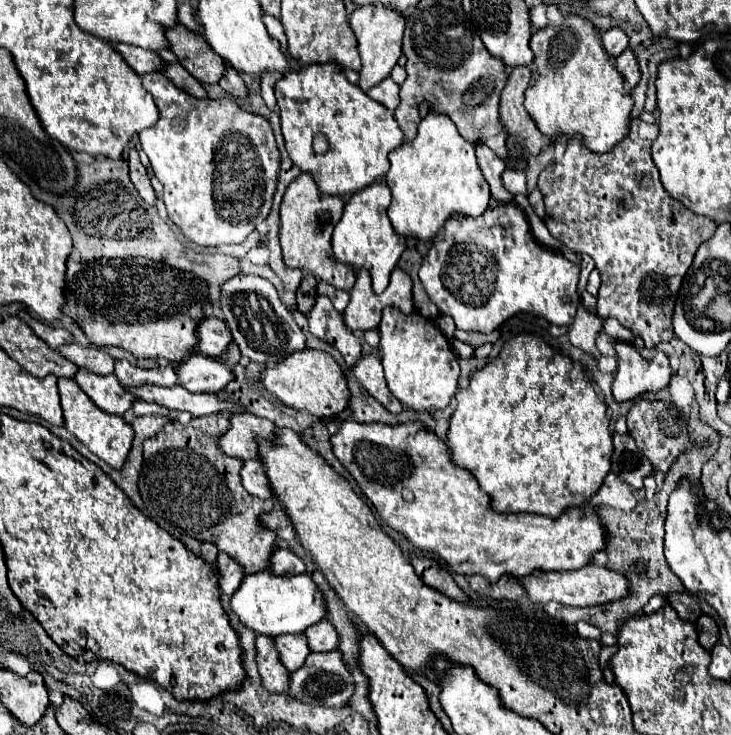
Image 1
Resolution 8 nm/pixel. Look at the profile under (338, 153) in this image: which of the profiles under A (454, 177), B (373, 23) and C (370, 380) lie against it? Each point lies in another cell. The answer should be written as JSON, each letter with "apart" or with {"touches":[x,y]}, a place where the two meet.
{"A":{"touches":[389,160]},"B":{"touches":[361,89]},"C":"apart"}

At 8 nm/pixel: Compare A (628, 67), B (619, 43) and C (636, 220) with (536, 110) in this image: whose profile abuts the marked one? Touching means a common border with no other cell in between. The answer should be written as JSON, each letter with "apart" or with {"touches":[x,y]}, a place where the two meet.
{"A":{"touches":[620,74]},"B":{"touches":[604,49]},"C":{"touches":[605,152]}}

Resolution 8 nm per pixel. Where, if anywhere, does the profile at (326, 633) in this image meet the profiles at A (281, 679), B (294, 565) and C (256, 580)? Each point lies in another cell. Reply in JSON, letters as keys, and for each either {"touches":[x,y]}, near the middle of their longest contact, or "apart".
{"A":"apart","B":"apart","C":{"touches":[311,625]}}

